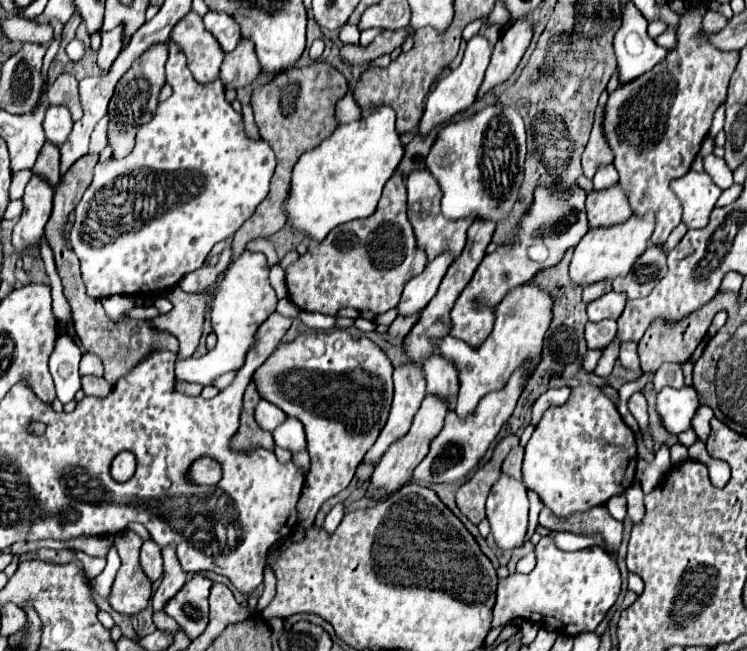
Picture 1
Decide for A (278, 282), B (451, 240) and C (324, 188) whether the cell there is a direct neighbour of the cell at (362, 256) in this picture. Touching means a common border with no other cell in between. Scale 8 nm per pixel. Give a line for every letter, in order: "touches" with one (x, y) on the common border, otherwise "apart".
A: touches (286, 283)
B: touches (411, 225)
C: touches (356, 218)

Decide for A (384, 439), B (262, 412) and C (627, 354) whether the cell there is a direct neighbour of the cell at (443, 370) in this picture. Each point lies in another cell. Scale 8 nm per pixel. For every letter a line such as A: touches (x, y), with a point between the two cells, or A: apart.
A: touches (424, 378)
B: apart
C: apart

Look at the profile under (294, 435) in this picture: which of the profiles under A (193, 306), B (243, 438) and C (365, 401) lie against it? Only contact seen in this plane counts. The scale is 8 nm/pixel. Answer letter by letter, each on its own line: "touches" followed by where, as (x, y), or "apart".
A: apart
B: touches (273, 438)
C: touches (303, 428)

